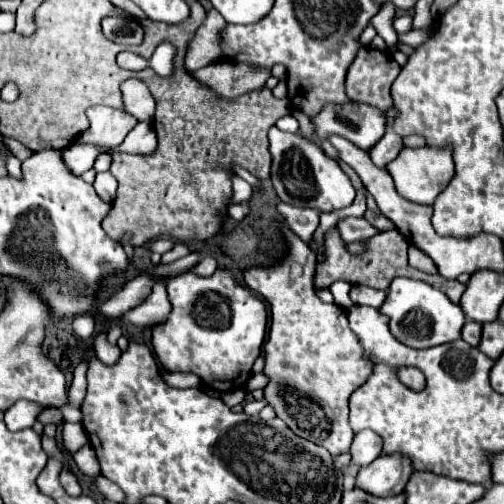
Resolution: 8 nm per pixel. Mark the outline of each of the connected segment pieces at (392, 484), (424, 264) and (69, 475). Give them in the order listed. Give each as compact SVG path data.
M381 454L377 460L373 460L373 464L361 468L361 472L357 476L357 488L365 488L365 492L369 492L373 496L395 496L405 490L413 472L415 472L415 468L413 468L413 462L409 460L409 456Z
M411 244L408 249L408 262L410 263L411 260L413 260L413 264L411 264L411 266L415 266L417 270L423 270L423 272L429 272L429 274L437 272L437 268L435 268L433 260L429 260L429 256L413 244Z
M71 468L61 470L61 484L63 484L63 488L65 488L65 492L69 496L77 497L81 494L81 486L79 486L79 482L77 482L77 478L75 478Z

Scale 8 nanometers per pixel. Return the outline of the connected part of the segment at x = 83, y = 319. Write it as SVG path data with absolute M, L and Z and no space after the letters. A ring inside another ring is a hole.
M81 314L73 320L73 330L75 336L81 340L91 340L91 336L95 334L95 320L91 314Z

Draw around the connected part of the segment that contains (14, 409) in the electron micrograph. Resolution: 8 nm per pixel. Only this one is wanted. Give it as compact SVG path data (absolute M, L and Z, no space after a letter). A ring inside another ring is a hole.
M19 400L11 408L5 410L5 424L9 430L17 432L23 428L31 428L37 422L37 416L45 410L45 406L29 400Z

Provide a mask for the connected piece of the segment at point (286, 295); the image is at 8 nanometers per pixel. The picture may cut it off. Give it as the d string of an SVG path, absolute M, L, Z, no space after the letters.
M287 228L283 230L289 242L289 254L273 268L247 268L243 272L245 284L261 294L271 308L271 330L265 342L265 374L271 378L265 386L265 400L275 408L277 416L301 438L327 448L333 456L349 452L355 432L349 426L347 400L353 390L357 390L369 378L371 364L365 360L359 340L353 336L345 310L337 304L325 304L317 298L313 278L315 278L315 252Z

